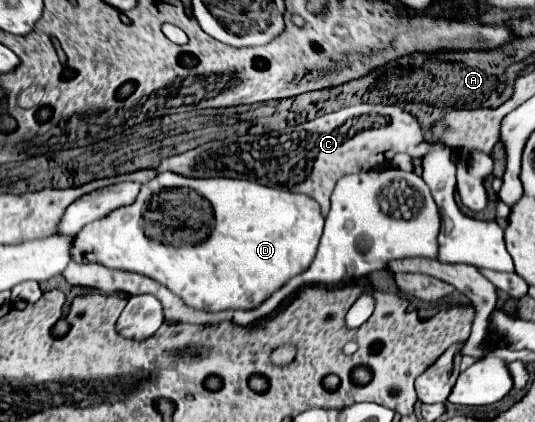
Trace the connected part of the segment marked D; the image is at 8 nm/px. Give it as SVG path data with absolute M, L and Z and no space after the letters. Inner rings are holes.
M162 172L162 174L156 174L150 182L140 186L140 192L132 204L120 206L120 208L112 210L110 214L106 214L104 218L94 220L88 226L84 226L72 240L70 258L74 262L82 260L82 262L92 262L92 264L102 264L106 268L144 274L144 276L160 282L162 286L166 286L176 296L180 296L182 302L194 310L206 310L206 312L252 310L252 308L258 308L262 302L266 302L276 290L280 290L288 282L288 278L302 274L310 266L312 256L316 254L316 246L320 242L322 228L324 228L324 218L320 214L320 206L316 200L308 198L306 194L268 188L268 186L262 186L262 184L256 184L250 180L238 180L238 178L190 178L190 176L182 176L176 172Z

